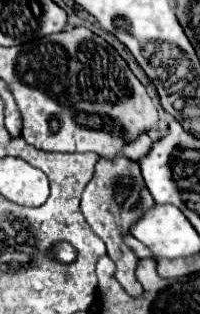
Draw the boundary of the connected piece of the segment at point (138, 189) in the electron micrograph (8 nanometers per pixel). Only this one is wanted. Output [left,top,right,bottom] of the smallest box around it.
[81,156,155,296]

